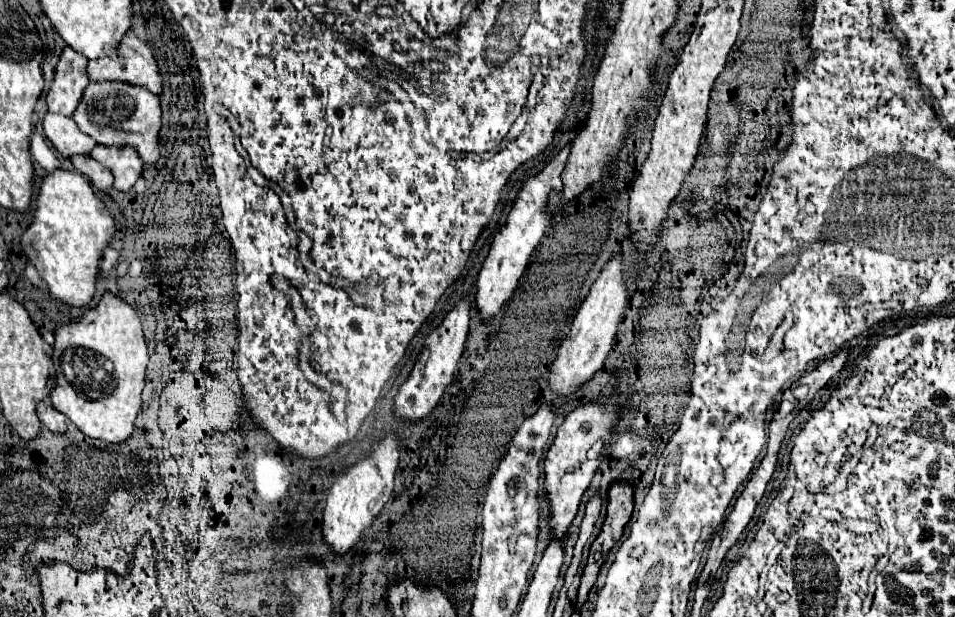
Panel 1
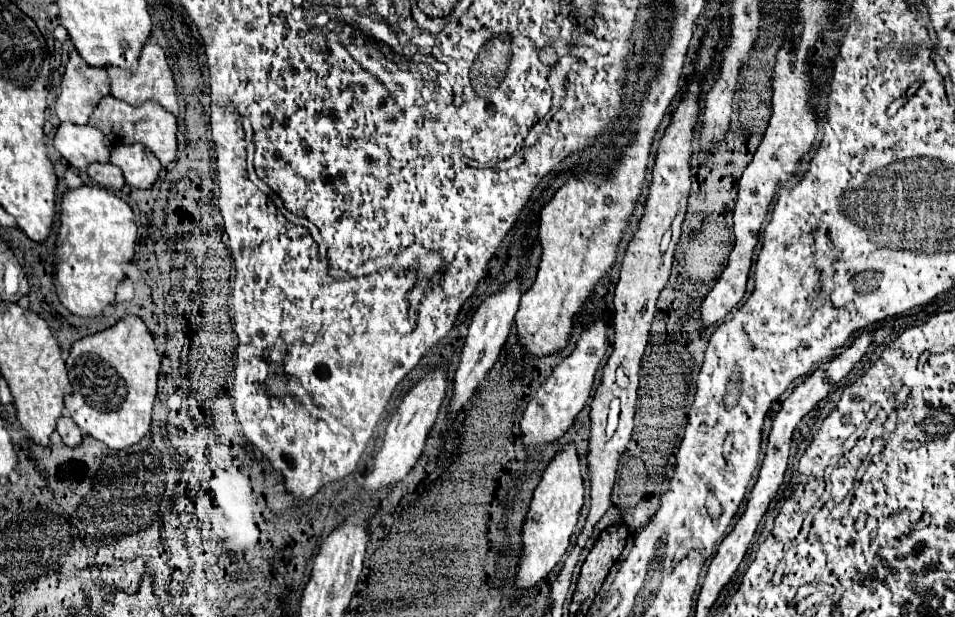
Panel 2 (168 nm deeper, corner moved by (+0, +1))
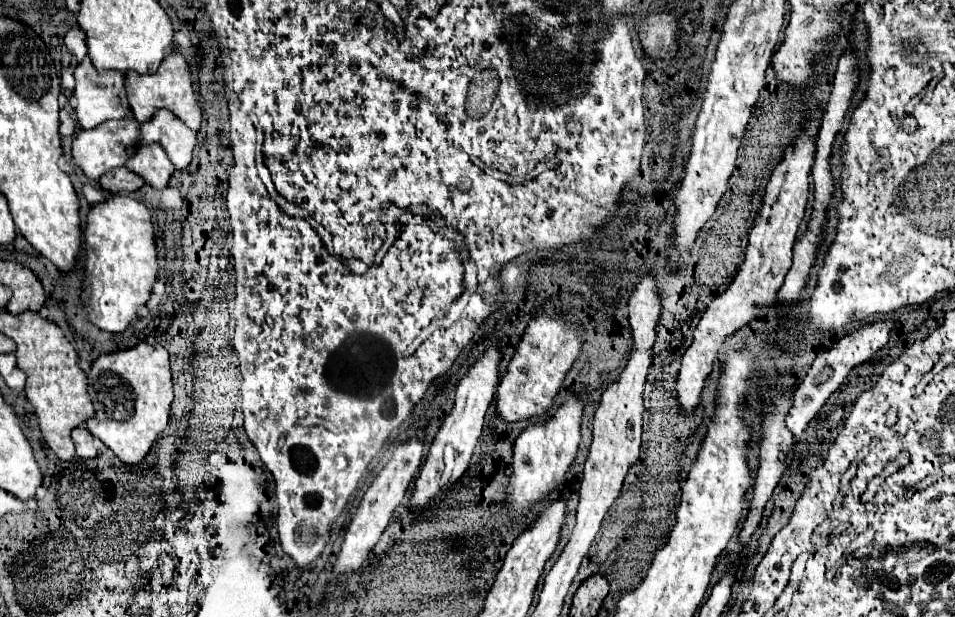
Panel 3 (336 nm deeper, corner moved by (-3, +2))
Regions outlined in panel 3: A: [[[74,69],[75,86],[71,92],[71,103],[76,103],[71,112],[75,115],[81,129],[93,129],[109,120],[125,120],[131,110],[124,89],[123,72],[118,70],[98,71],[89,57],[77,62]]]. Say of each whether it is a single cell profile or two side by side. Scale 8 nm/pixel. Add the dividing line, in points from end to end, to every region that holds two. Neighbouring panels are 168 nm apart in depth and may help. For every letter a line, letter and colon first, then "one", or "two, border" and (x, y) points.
A: one

